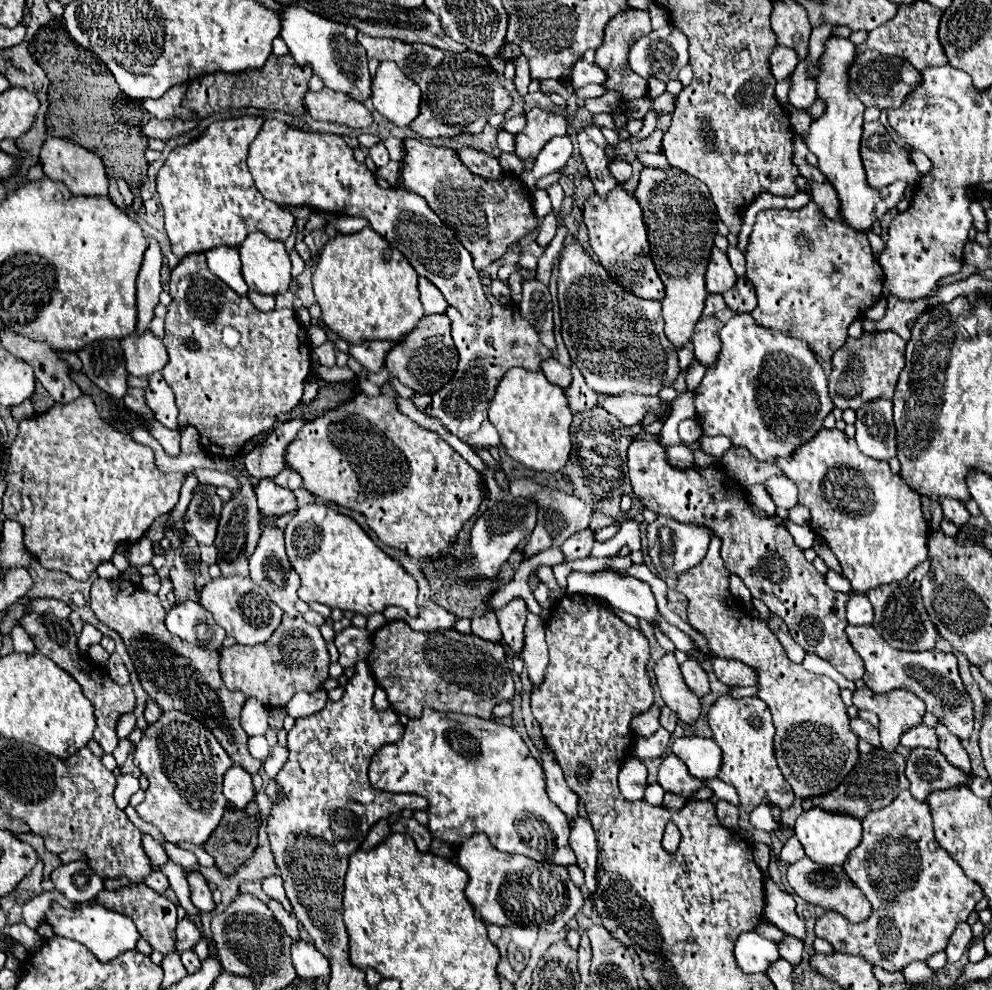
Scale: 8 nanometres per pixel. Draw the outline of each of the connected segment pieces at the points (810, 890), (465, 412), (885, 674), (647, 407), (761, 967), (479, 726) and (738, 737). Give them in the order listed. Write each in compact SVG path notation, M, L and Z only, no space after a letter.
M802 858L802 860L798 860L798 862L788 866L786 880L796 890L796 894L800 898L804 898L806 902L822 906L824 910L836 910L838 914L842 914L850 922L864 922L866 916L872 914L872 904L868 904L868 898L860 892L860 888L856 888L856 884L852 884L848 880L848 876L846 876L842 866L822 868L822 866L814 864L812 860Z
M486 292L488 302L492 304L492 320L486 326L474 326L462 320L460 312L456 308L448 306L446 314L452 320L452 338L460 354L458 368L452 376L452 380L440 388L434 394L416 394L412 402L426 414L436 416L444 422L444 426L456 434L462 442L474 444L474 446L498 446L498 432L488 420L488 406L492 402L492 396L496 394L500 378L512 368L522 366L526 370L540 370L544 360L554 358L554 352L544 348L540 344L540 336L528 320L520 316L520 310L514 302L502 304L498 302L492 292Z
M848 626L846 634L850 638L852 648L864 660L866 674L864 682L872 692L888 692L896 688L904 688L914 692L920 700L924 700L926 710L932 712L940 724L944 724L952 734L960 740L968 738L974 728L972 718L972 700L964 692L962 680L958 676L958 660L954 654L944 654L938 650L928 652L902 652L888 646L882 636L872 626Z
M618 394L618 396L606 396L600 402L612 416L616 416L624 426L636 426L642 424L646 414L660 414L670 416L672 408L666 400L658 396L642 396L642 394Z
M742 932L736 940L734 958L744 974L766 972L766 968L780 958L774 942L758 936L756 932Z
M424 708L420 718L406 724L404 738L400 742L388 744L374 754L368 776L372 788L376 790L394 794L410 792L428 798L428 828L432 836L442 842L460 846L472 834L484 832L490 838L490 844L500 852L522 854L532 860L560 864L566 868L576 862L576 856L568 844L568 818L560 812L560 808L556 808L556 804L552 804L552 800L548 800L548 794L544 792L542 766L534 760L520 734L510 726Z
M724 694L712 704L708 712L708 724L714 732L714 742L722 748L724 754L718 778L738 790L740 804L746 808L746 812L752 812L764 800L778 804L782 810L794 802L794 792L792 788L788 788L782 772L776 766L772 744L774 726L768 712L768 704L764 704L756 696L732 698L730 694Z

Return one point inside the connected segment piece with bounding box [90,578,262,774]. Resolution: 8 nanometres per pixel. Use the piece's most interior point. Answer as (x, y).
(179, 676)

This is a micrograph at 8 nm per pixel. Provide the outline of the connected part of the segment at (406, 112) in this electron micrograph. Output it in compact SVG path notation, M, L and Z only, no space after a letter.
M388 60L380 62L372 78L374 108L398 126L408 126L418 116L420 88L400 68Z

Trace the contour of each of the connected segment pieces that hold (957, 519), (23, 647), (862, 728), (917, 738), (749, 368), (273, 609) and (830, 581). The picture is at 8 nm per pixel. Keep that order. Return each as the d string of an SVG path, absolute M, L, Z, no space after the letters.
M944 498L944 500L938 500L942 510L944 510L944 516L948 520L952 520L954 524L966 524L970 520L970 512L966 510L966 506L958 500L952 500L952 498Z
M16 624L10 632L12 642L14 642L14 652L36 652L36 646L32 642L32 638L20 628L20 624Z
M852 718L852 720L850 720L850 728L856 732L856 736L858 736L860 740L866 740L866 742L870 742L872 746L880 748L880 734L878 734L878 728L876 728L876 726L872 726L872 724L864 722L864 720Z
M920 724L920 726L910 728L908 732L904 732L900 744L906 746L906 748L924 746L924 748L932 748L932 750L934 750L934 748L938 748L938 738L936 738L934 728L928 728L928 726Z
M736 314L730 318L730 322L722 328L720 332L720 340L722 340L722 350L720 350L720 356L716 360L716 366L708 368L700 386L696 388L694 392L694 406L696 406L696 416L698 416L698 422L704 430L706 436L718 436L718 434L724 434L728 438L732 438L732 444L734 446L744 446L748 448L758 460L772 460L772 458L778 458L778 456L784 456L788 458L798 446L802 446L804 442L808 442L820 428L822 428L822 422L824 418L832 412L834 404L832 400L828 398L828 380L824 376L824 370L820 366L820 362L816 360L814 352L810 350L810 346L800 340L800 338L794 338L794 336L788 336L780 330L774 330L774 328L760 328L760 324L756 324L756 320L752 320L750 314Z
M220 576L216 580L210 580L200 590L200 604L212 612L216 624L222 626L228 636L236 638L236 642L244 646L254 646L270 640L282 618L280 608L268 600L268 594L258 584L254 584L250 576Z
M828 570L828 576L826 576L826 584L838 592L848 594L852 591L851 584L848 584L846 576L842 576L842 574L834 572L834 570Z

